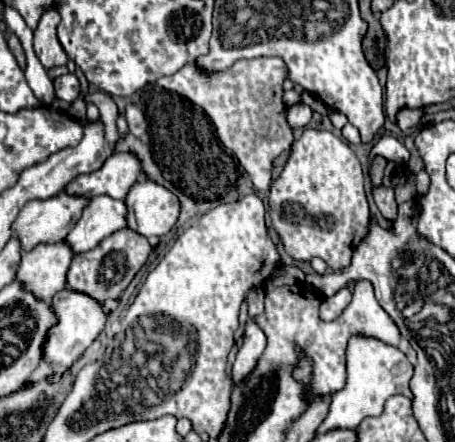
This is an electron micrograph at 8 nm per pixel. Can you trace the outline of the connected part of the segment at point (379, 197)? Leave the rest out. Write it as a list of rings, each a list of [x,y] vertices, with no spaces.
[[[374,187],[372,197],[374,197],[374,203],[376,203],[376,207],[380,209],[380,213],[382,213],[388,221],[394,221],[394,219],[396,219],[396,213],[398,213],[398,205],[396,205],[396,201],[394,201],[394,189]]]

